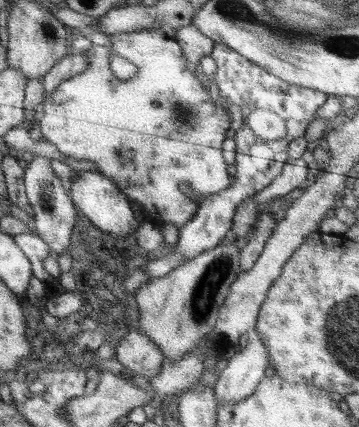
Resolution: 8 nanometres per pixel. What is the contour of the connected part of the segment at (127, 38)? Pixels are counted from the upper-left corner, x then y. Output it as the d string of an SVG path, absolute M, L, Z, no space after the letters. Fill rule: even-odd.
M143 29L111 34L110 46L92 45L85 51L89 66L83 72L62 82L55 92L45 96L36 122L42 136L67 157L88 160L97 165L129 200L138 200L150 214L172 222L180 229L197 210L197 201L179 190L179 184L191 186L201 198L225 190L233 181L227 172L222 144L229 130L230 117L226 107L217 106L193 71L186 67L180 44L168 32ZM118 54L137 69L131 80L119 80L111 70L111 55Z

